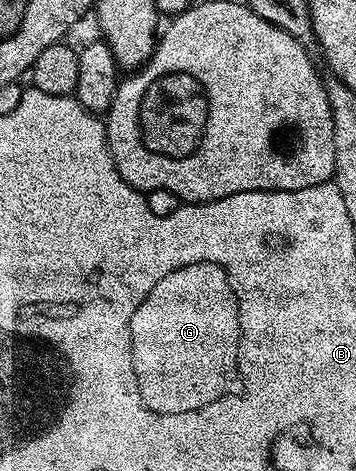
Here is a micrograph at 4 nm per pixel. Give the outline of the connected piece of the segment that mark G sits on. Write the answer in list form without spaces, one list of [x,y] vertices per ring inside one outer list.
[[[201,256],[201,260],[189,260],[189,264],[177,264],[177,268],[169,268],[165,276],[157,276],[157,280],[153,280],[149,288],[145,288],[145,296],[137,300],[139,312],[157,312],[157,324],[165,324],[165,388],[161,388],[161,392],[165,392],[165,412],[185,412],[185,408],[197,408],[197,404],[205,404],[205,400],[213,400],[213,396],[221,396],[221,392],[229,388],[229,380],[233,380],[233,352],[237,352],[237,308],[233,308],[233,296],[229,296],[229,284],[225,284],[227,274],[233,274],[229,272],[229,264],[221,264],[221,260],[213,260],[213,256]]]

